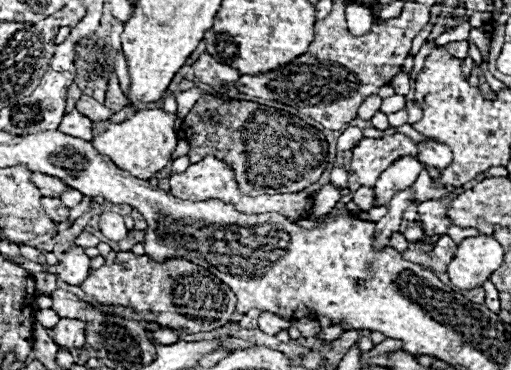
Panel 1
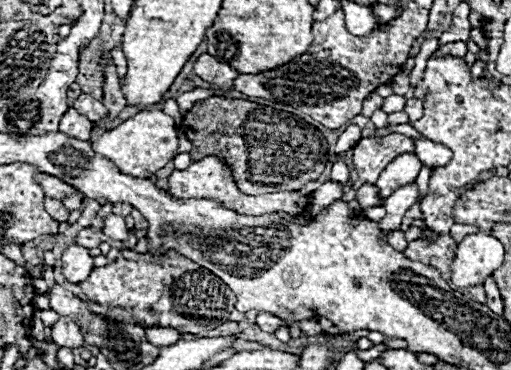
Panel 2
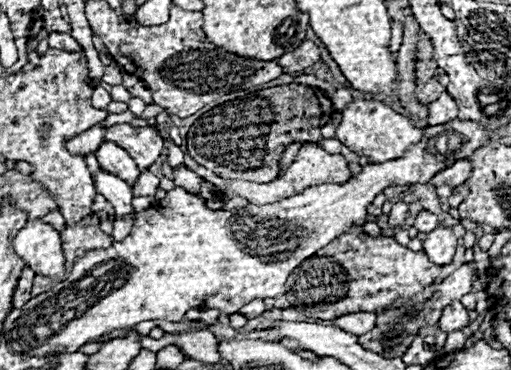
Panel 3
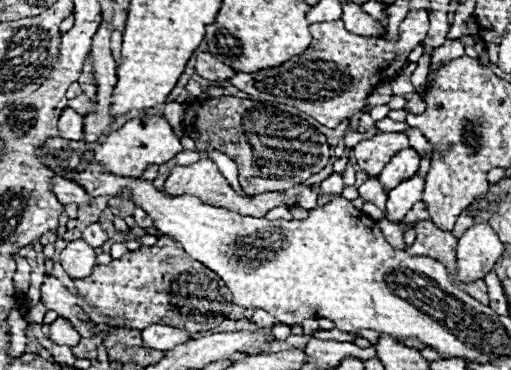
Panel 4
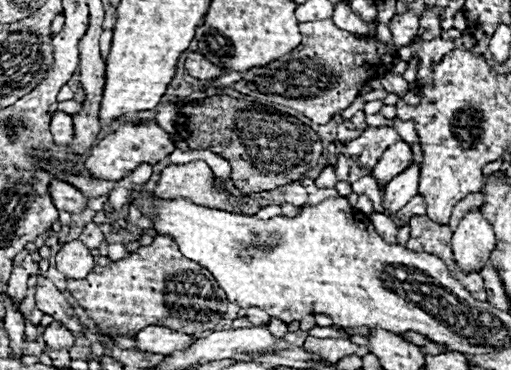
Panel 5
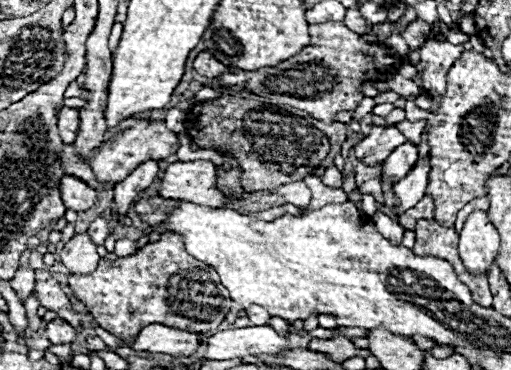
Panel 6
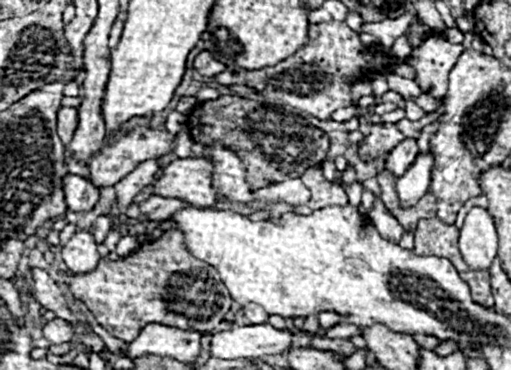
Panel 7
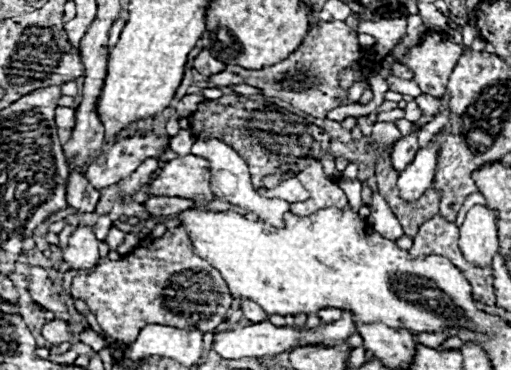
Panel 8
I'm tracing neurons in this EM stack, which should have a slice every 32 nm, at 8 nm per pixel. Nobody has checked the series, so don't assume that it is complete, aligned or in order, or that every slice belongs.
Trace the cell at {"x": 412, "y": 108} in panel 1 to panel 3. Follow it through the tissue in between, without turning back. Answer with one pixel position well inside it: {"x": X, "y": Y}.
{"x": 99, "y": 98}

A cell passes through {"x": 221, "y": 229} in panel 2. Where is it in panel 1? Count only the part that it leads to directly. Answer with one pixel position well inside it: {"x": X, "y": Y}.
{"x": 334, "y": 271}

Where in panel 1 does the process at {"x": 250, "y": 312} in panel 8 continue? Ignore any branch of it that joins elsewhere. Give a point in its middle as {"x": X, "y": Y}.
{"x": 271, "y": 324}

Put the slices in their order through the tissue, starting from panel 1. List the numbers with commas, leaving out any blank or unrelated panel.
1, 2, 3, 4, 5, 6, 7, 8

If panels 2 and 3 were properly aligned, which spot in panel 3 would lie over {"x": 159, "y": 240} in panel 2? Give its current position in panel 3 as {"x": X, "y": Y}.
{"x": 358, "y": 226}

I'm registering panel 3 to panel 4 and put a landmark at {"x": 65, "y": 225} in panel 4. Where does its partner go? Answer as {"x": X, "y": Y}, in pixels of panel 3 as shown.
{"x": 452, "y": 210}

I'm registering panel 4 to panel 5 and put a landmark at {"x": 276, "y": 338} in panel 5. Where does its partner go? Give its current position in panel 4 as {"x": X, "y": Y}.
{"x": 279, "y": 339}

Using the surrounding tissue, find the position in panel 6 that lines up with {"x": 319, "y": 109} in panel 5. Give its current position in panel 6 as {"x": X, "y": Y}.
{"x": 327, "y": 111}

